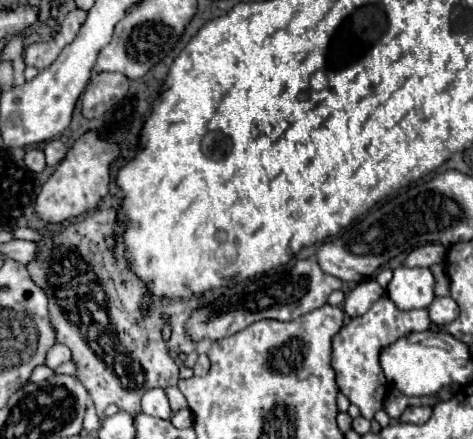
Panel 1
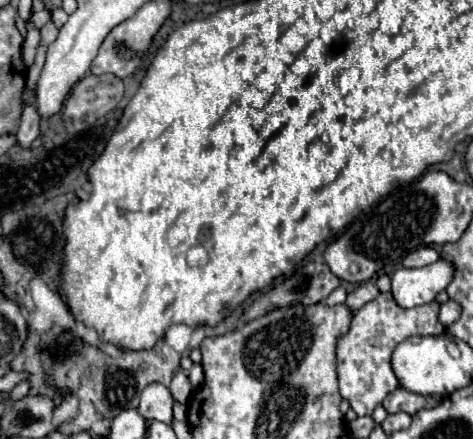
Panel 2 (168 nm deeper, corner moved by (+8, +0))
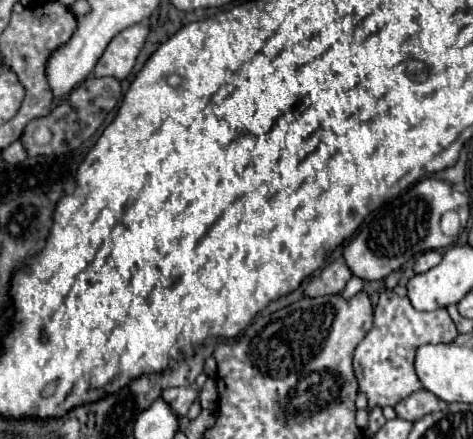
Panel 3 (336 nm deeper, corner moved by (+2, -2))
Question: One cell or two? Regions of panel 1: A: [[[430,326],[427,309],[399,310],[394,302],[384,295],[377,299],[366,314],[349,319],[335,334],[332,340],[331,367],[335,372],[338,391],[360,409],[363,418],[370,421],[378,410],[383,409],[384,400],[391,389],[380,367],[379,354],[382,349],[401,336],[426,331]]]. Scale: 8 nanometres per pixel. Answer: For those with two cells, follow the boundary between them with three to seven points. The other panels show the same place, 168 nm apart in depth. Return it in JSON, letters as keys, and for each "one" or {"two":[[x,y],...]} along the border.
{"A":"one"}

